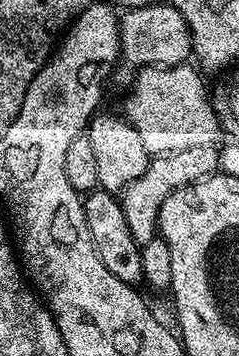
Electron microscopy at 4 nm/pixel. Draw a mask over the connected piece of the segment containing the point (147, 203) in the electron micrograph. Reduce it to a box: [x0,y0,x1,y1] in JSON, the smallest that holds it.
[119,145,218,246]

